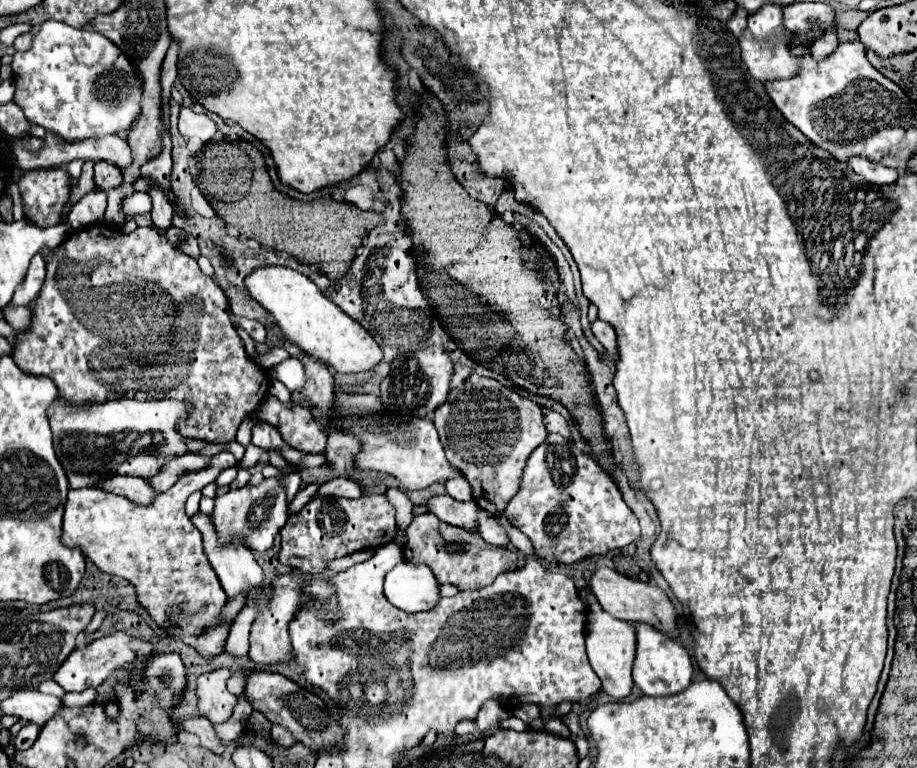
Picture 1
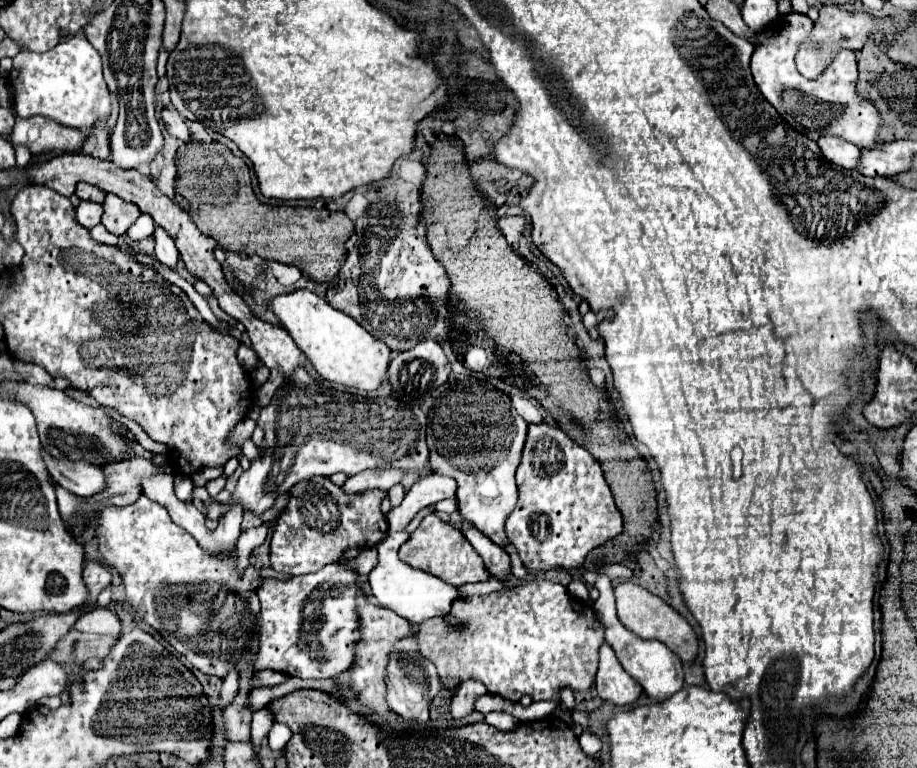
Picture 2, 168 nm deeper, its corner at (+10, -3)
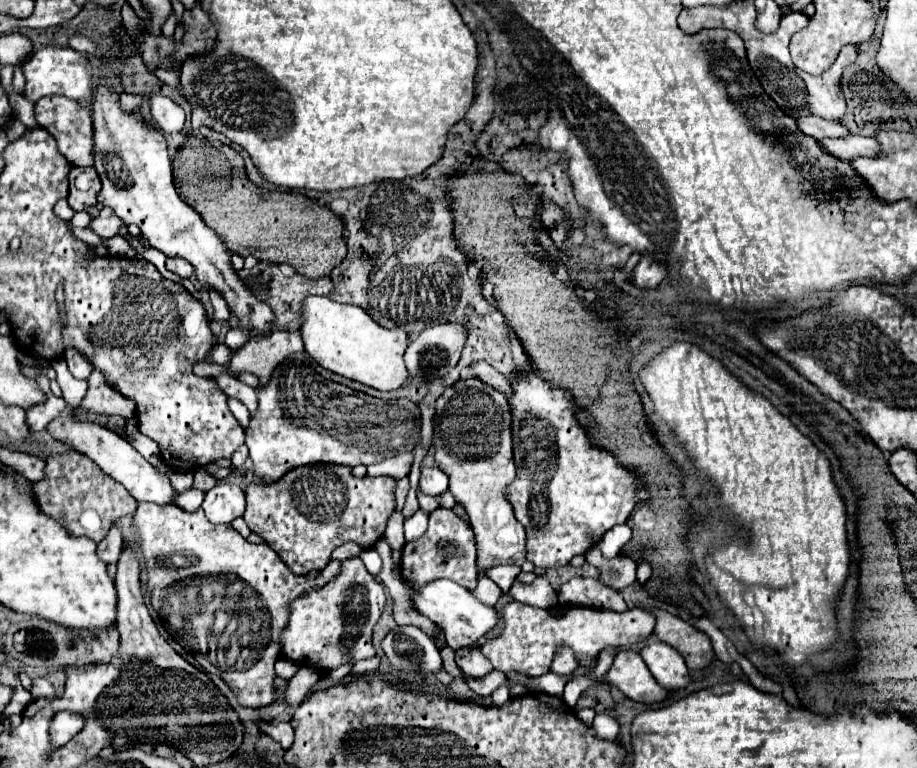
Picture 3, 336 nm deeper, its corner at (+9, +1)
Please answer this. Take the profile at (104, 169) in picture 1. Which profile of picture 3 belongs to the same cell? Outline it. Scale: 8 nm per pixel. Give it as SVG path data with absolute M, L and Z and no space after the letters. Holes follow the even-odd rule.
M71 168L69 172L69 206L79 210L89 210L97 204L97 194L101 190L99 176L87 176L85 168ZM81 176L81 178L79 178ZM81 182L81 186L79 186Z

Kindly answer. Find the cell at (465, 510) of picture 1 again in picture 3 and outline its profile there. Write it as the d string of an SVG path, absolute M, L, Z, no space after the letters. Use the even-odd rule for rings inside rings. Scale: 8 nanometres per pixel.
M493 566L493 568L487 568L485 576L491 578L503 592L507 592L519 572L521 572L521 568L517 568L517 566Z

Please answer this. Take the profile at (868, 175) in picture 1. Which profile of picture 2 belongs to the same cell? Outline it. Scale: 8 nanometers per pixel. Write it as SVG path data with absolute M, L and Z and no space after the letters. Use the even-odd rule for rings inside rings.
M822 136L822 138L818 138L818 146L824 152L824 156L834 160L838 166L856 170L860 148L856 148L852 142L838 138L838 136Z

